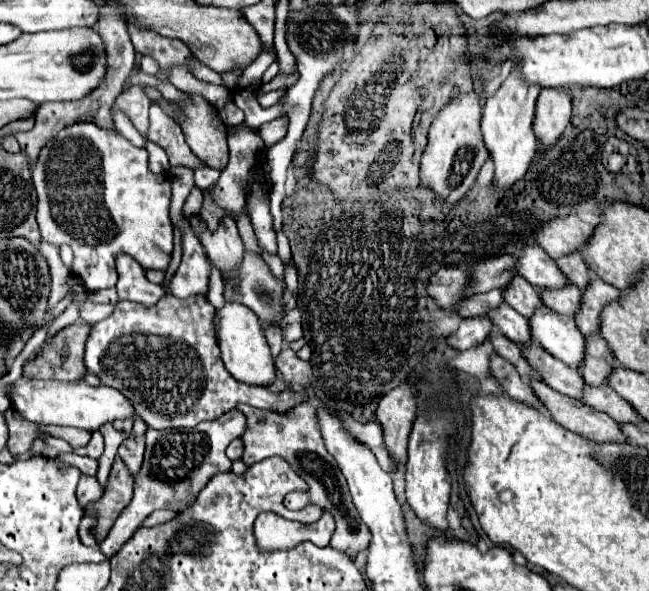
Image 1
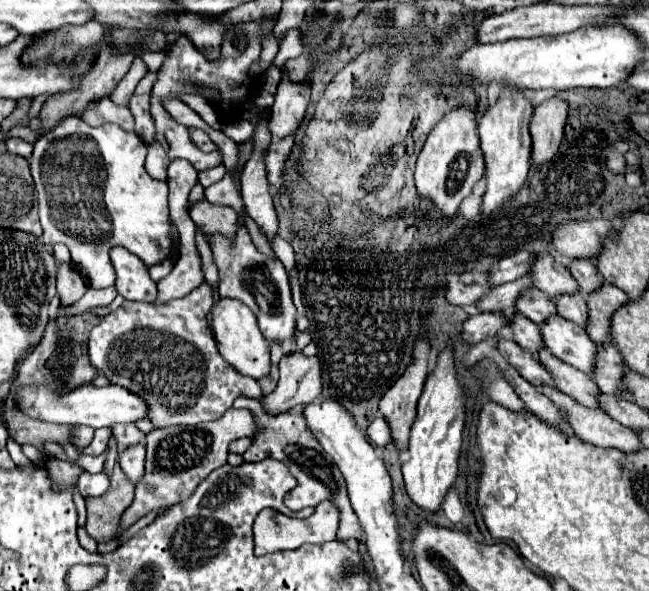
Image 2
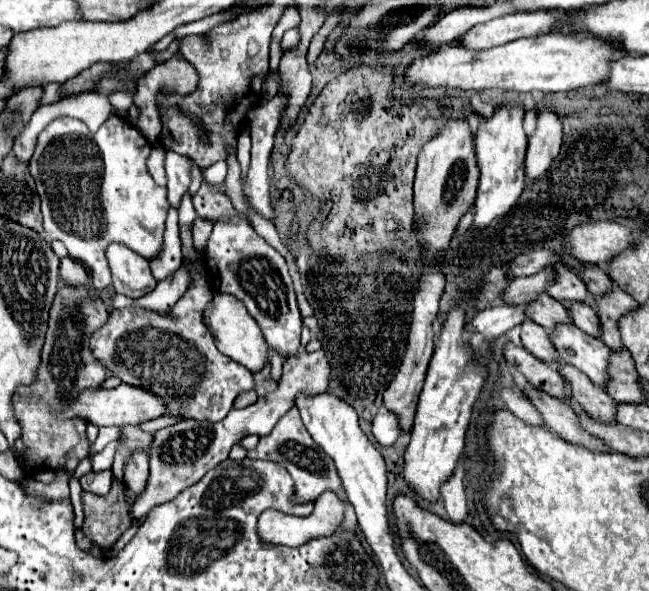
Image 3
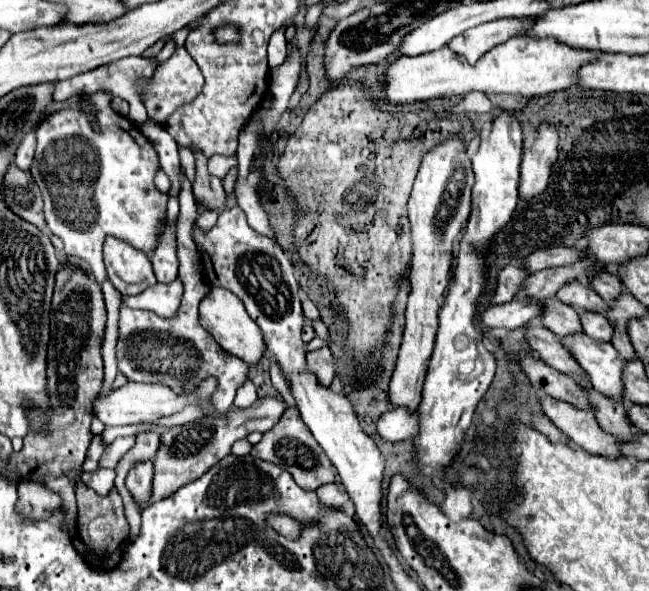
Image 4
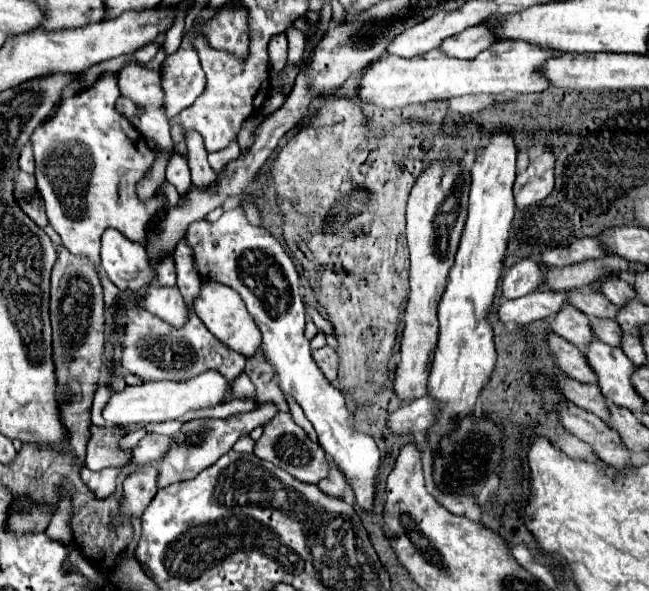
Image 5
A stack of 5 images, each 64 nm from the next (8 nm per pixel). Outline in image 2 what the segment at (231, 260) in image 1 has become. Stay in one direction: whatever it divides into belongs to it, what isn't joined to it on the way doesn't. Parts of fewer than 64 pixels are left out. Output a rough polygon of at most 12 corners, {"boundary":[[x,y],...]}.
{"boundary":[[206,198],[190,206],[190,218],[208,236],[234,236],[238,212]]}

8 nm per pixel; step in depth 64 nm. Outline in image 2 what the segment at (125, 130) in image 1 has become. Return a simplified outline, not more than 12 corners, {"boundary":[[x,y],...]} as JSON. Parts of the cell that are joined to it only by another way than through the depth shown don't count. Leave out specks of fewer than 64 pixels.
{"boundary":[[108,98],[92,100],[78,116],[90,126],[118,122],[134,130],[128,108]]}

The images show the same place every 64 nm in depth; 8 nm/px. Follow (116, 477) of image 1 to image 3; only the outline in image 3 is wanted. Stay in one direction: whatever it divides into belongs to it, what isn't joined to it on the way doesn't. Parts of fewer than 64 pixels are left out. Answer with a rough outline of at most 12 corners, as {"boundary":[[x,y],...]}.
{"boundary":[[120,482],[82,492],[82,532],[108,550],[130,526]]}

